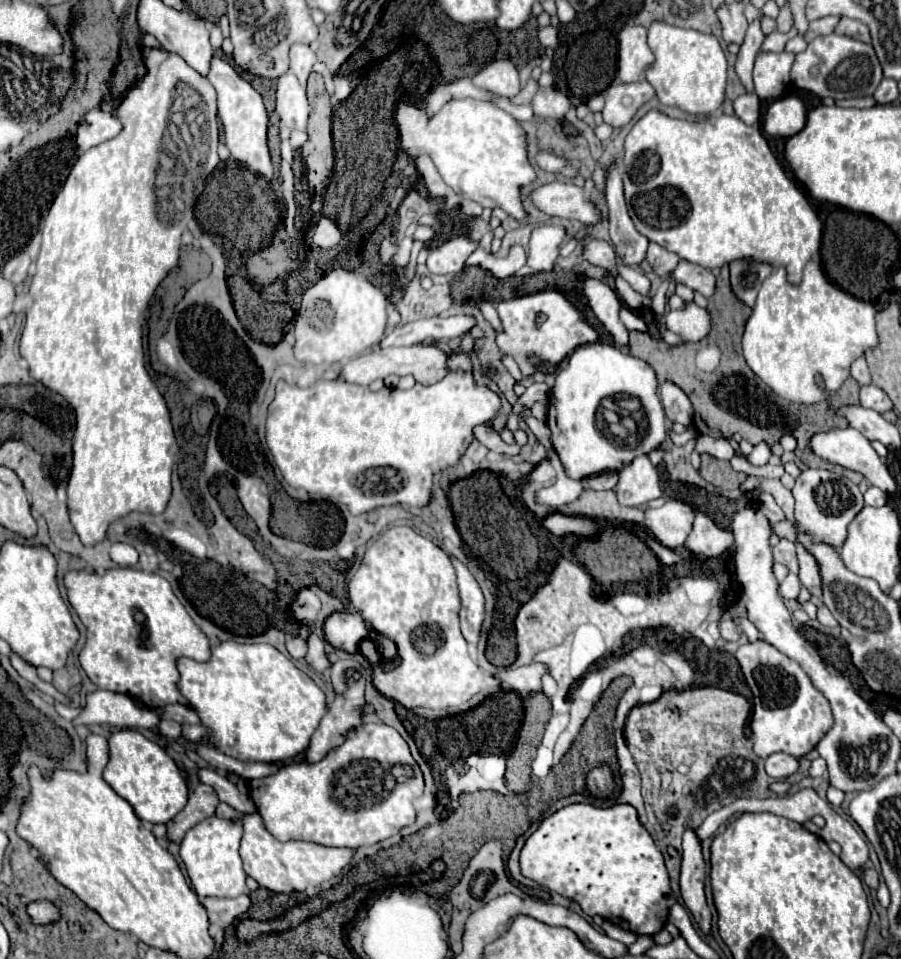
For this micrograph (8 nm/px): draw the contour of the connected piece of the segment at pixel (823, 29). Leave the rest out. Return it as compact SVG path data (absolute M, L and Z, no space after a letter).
M822 17L822 19L812 21L810 27L808 27L808 31L806 31L806 35L804 35L806 43L810 43L818 35L830 35L834 31L836 23L838 23L838 17Z

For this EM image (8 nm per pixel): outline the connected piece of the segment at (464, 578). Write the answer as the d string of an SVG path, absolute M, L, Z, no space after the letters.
M452 557L456 575L458 575L458 587L460 587L461 609L459 613L462 635L466 641L478 641L480 625L484 619L484 597L474 581L472 573L466 565L456 561Z

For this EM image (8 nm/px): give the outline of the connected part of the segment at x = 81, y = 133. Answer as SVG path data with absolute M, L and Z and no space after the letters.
M92 109L90 113L86 113L84 121L78 125L74 143L78 153L82 153L94 145L100 145L116 137L120 131L122 131L122 125L112 113L102 109Z

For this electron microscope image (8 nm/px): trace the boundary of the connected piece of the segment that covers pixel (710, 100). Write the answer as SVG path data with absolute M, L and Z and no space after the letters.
M654 21L648 27L648 47L656 59L644 75L664 105L676 105L692 115L710 115L722 105L726 87L726 55L714 35Z

